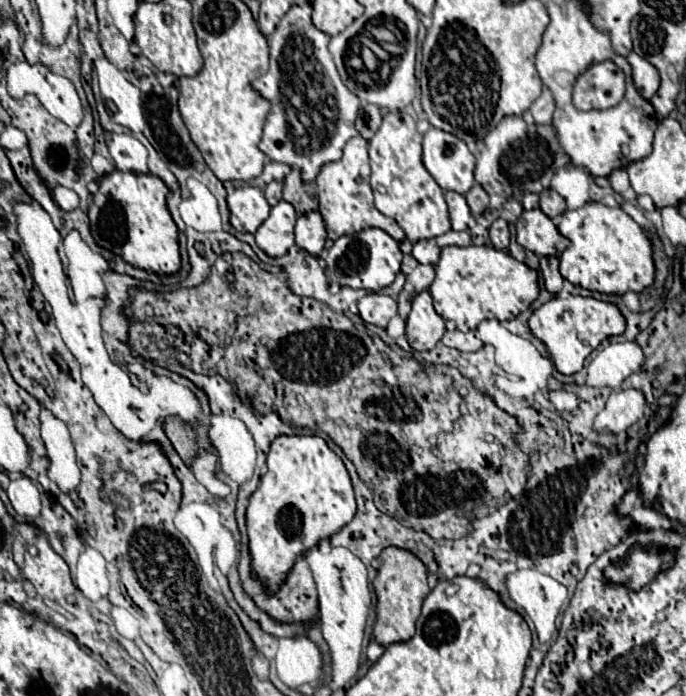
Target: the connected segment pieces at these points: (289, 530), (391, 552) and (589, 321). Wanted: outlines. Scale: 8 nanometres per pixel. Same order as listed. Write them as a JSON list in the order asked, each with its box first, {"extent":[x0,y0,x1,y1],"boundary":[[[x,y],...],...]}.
[{"extent":[246,435,356,589],"boundary":[[[278,435],[270,445],[268,471],[262,475],[246,511],[250,553],[256,577],[268,577],[268,587],[272,589],[272,585],[276,585],[276,581],[288,573],[288,565],[292,565],[296,557],[306,553],[312,545],[318,545],[324,537],[338,533],[348,521],[352,521],[354,515],[356,501],[350,475],[342,459],[328,447],[328,443],[318,435]]]},{"extent":[374,545,430,645],"boundary":[[[394,545],[386,547],[380,553],[380,569],[374,579],[374,591],[378,597],[374,639],[380,645],[390,645],[390,643],[412,639],[414,623],[420,617],[420,609],[422,609],[426,595],[430,593],[428,571],[424,563],[408,549],[400,549]]]},{"extent":[530,295,626,375],"boundary":[[[570,295],[568,299],[554,297],[548,303],[544,303],[540,309],[536,309],[530,317],[532,333],[546,343],[556,369],[564,375],[572,375],[580,371],[584,365],[584,359],[606,337],[620,335],[624,327],[626,327],[626,319],[616,305],[594,299],[594,297],[582,297],[582,295]]]}]

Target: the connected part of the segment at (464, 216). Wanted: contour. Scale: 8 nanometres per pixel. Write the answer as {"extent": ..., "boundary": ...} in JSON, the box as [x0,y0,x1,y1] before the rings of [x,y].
{"extent":[446,191,472,231],"boundary":[[[446,191],[446,203],[448,203],[448,209],[450,209],[452,229],[454,231],[468,229],[468,221],[472,219],[472,215],[470,215],[470,207],[466,203],[466,197],[456,193],[456,191]]]}

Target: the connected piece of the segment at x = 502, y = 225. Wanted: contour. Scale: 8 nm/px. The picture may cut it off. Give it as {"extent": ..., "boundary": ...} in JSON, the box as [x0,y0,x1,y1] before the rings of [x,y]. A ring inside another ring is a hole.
{"extent":[490,217,510,251],"boundary":[[[498,217],[498,219],[492,223],[492,227],[490,227],[490,241],[492,241],[492,245],[494,245],[496,249],[500,249],[500,251],[508,247],[510,229],[508,229],[508,223],[506,223],[502,217]]]}

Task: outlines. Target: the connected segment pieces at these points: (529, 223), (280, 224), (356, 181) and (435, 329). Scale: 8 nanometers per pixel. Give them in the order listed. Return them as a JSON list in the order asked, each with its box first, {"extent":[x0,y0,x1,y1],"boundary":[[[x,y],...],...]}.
[{"extent":[516,209,568,257],"boundary":[[[542,209],[524,211],[516,221],[516,239],[522,247],[540,257],[560,255],[568,247],[568,239],[560,235],[552,219]]]},{"extent":[256,201,296,257],"boundary":[[[278,201],[256,231],[256,243],[270,257],[282,257],[294,245],[296,211],[288,201]]]},{"extent":[316,135,406,241],"boundary":[[[360,135],[352,137],[344,145],[344,155],[340,161],[332,161],[322,165],[318,177],[316,177],[316,187],[318,187],[318,197],[320,197],[320,213],[326,221],[328,237],[336,241],[342,235],[352,235],[358,233],[360,229],[366,227],[378,227],[384,229],[388,235],[392,235],[396,241],[404,241],[406,233],[402,227],[392,221],[390,217],[382,215],[374,207],[374,197],[370,189],[370,165],[368,165],[368,141]]]},{"extent":[406,291,444,351],"boundary":[[[422,291],[412,301],[412,311],[406,319],[406,337],[416,351],[432,349],[444,335],[444,319],[434,311],[432,297]]]}]

